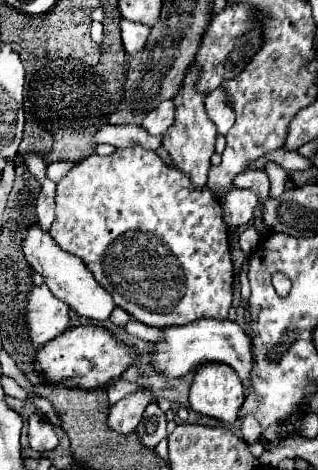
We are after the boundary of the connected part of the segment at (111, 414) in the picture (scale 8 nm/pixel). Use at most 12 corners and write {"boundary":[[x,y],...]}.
{"boundary":[[136,391],[108,411],[108,427],[134,433],[152,391]]}

